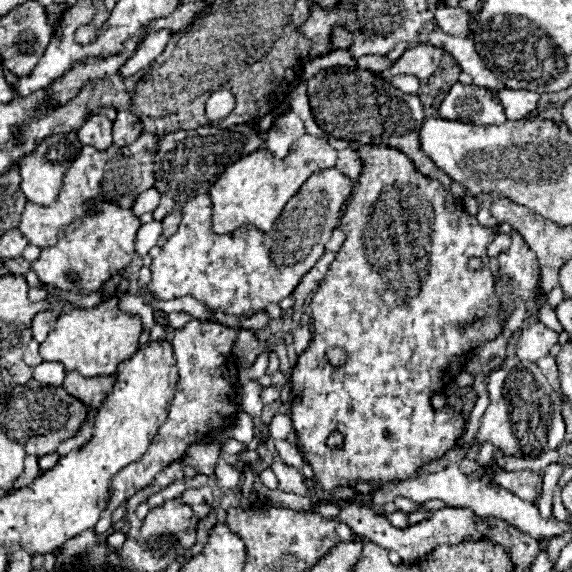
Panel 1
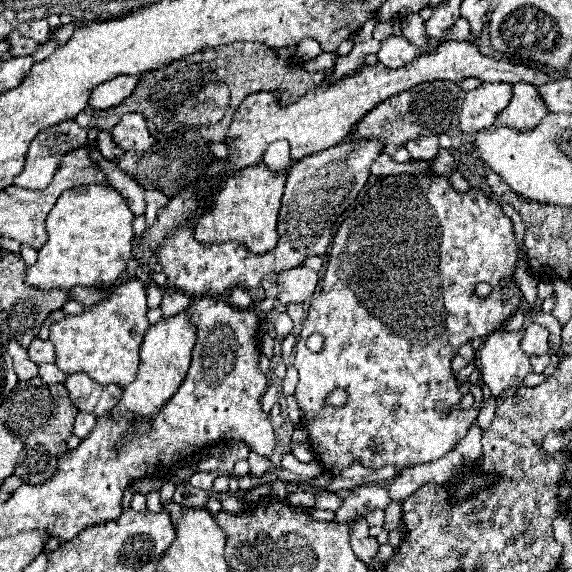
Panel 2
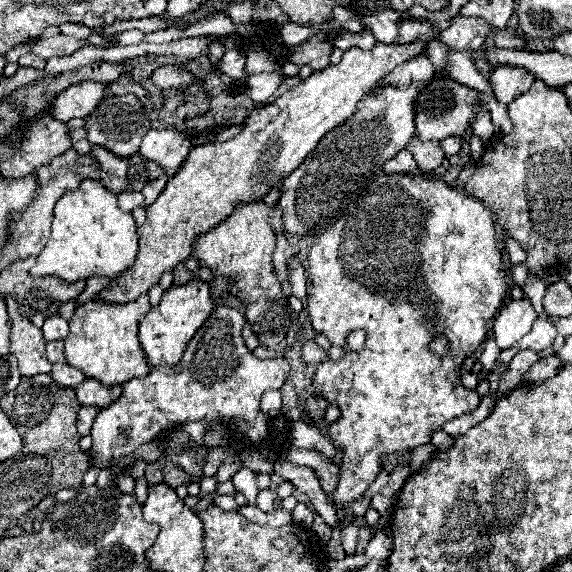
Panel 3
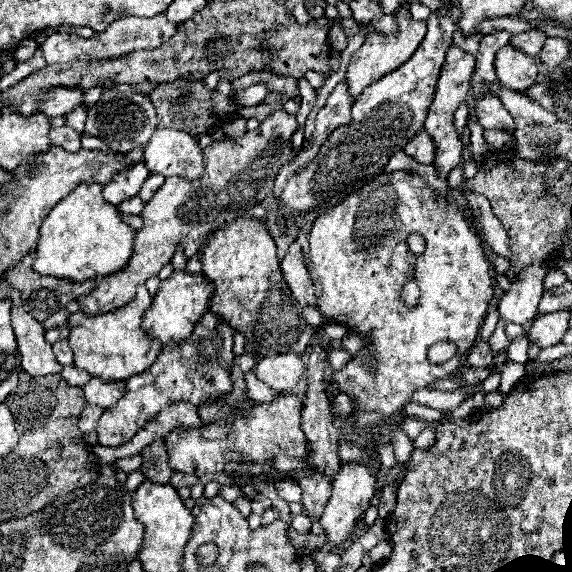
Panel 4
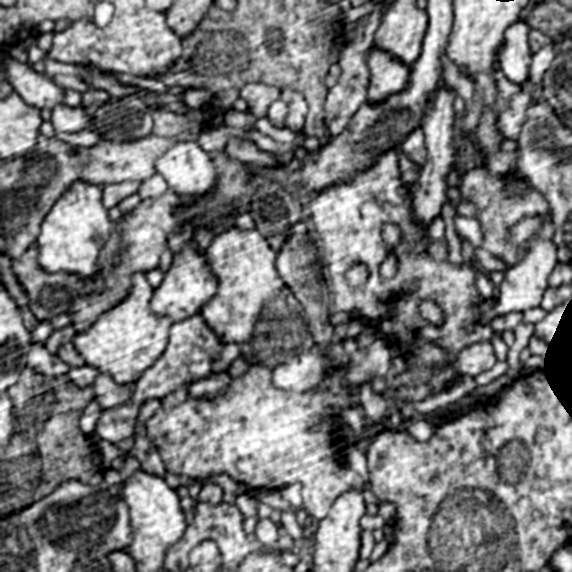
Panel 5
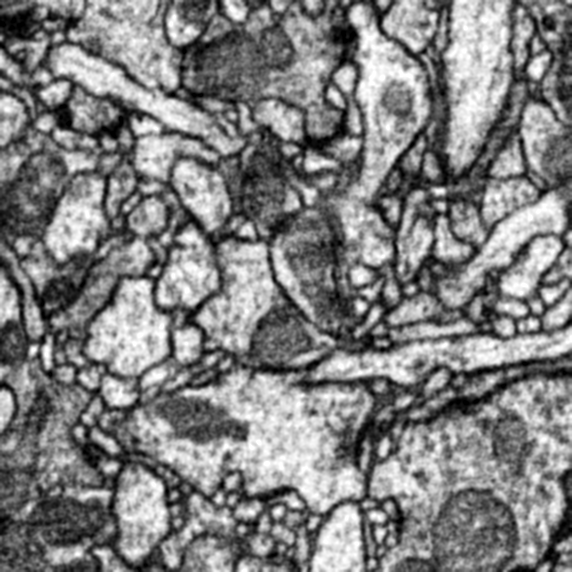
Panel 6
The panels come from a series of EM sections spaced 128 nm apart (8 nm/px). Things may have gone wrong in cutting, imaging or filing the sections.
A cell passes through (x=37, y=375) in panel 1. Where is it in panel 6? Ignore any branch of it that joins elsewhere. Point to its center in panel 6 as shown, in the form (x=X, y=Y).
(x=90, y=378)

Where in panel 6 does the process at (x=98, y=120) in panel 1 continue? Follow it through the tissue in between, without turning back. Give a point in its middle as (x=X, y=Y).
(x=200, y=188)

